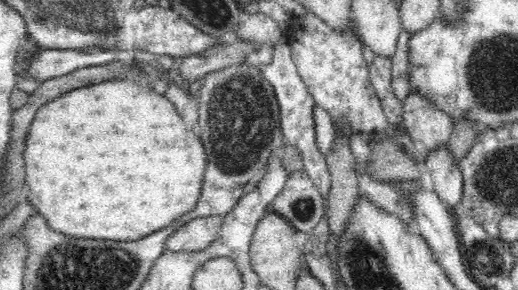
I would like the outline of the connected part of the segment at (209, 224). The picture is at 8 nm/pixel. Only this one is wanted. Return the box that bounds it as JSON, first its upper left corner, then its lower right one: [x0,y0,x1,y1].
[165,215,224,251]

